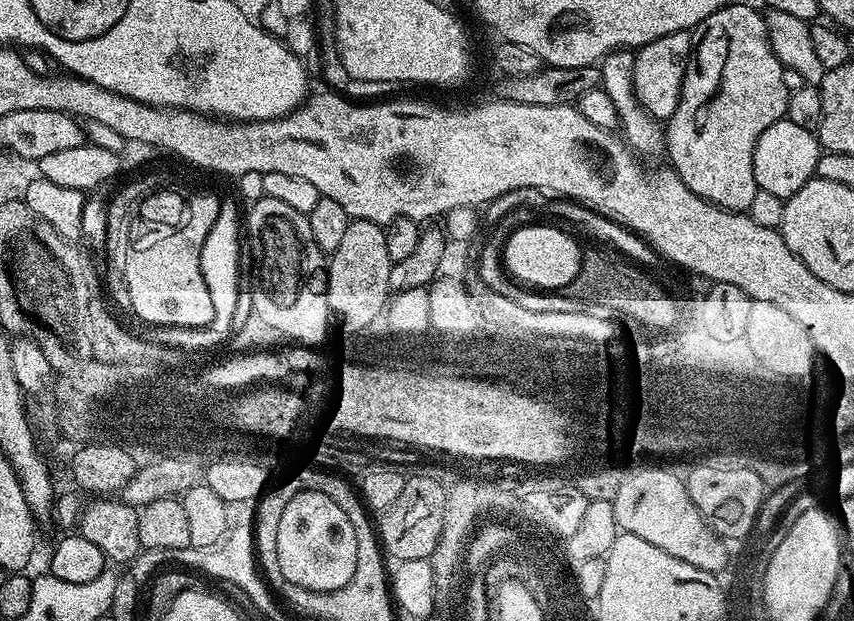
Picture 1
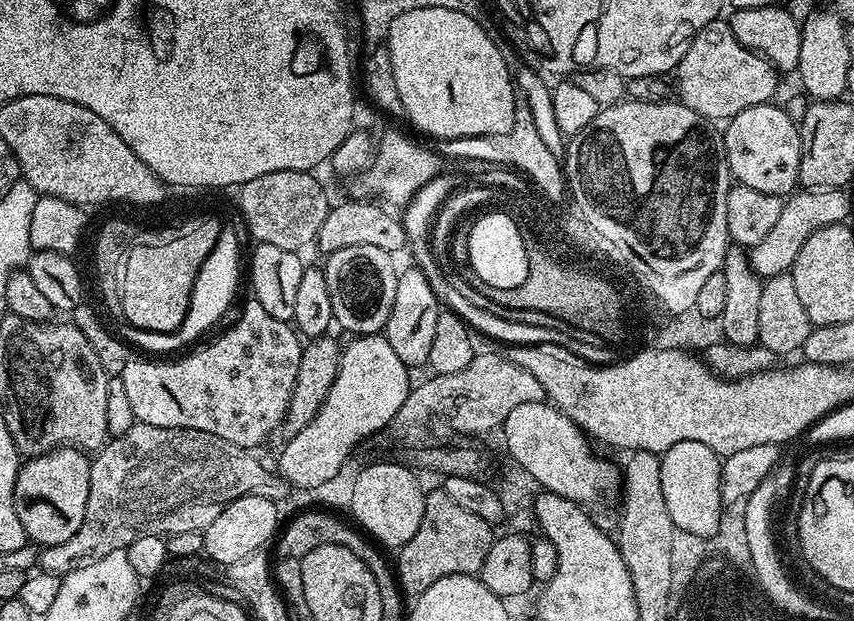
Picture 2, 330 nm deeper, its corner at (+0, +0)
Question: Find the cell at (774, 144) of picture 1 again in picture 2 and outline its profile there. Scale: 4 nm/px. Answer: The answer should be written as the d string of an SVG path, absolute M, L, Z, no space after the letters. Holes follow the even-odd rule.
M769 102L750 106L742 110L730 121L727 121L725 132L722 132L724 149L726 150L726 162L732 172L735 183L751 186L754 190L762 190L762 194L774 194L781 198L787 197L799 185L800 182L800 130L791 118L784 113L779 103Z

